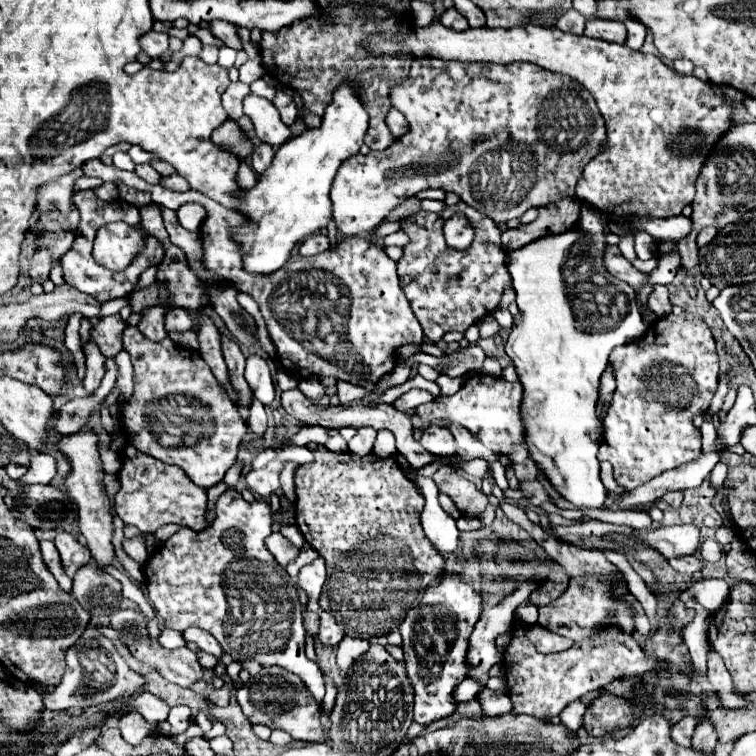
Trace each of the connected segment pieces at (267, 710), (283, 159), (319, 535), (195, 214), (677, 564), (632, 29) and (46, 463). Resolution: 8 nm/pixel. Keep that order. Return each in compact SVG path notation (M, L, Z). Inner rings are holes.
M276 665L262 667L258 675L250 677L248 683L244 683L242 689L236 691L236 701L240 703L250 723L268 725L270 729L282 729L300 741L314 741L314 743L328 741L328 735L320 723L322 713L318 711L312 693L304 687L304 681L298 675L290 673L288 669L280 669Z
M340 85L334 91L332 105L326 107L320 129L306 129L302 135L284 143L272 165L258 175L256 185L238 189L234 197L240 199L238 213L250 223L230 229L230 239L240 245L244 269L256 275L270 275L284 267L294 245L304 237L318 233L332 217L332 201L328 197L338 167L356 155L364 143L369 117L354 93L354 87Z
M316 447L314 463L300 465L296 475L296 525L304 539L326 559L328 579L324 583L318 605L330 613L342 631L350 637L374 639L390 631L398 631L402 617L418 605L426 587L444 575L444 559L424 537L420 513L424 497L406 477L394 459L376 455L352 457L350 453L334 455Z
M186 203L178 209L178 219L186 229L198 231L202 221L206 219L206 209L200 203Z
M694 555L672 559L670 565L672 565L678 573L682 573L682 575L694 575L694 573L698 573L698 571L704 569L704 561L698 559L698 557L694 557Z
M628 19L628 21L624 21L624 25L626 25L626 29L628 29L628 39L626 39L626 45L628 45L630 49L638 51L638 49L642 47L642 43L644 43L644 37L646 37L646 27L644 27L640 21L636 21L636 19Z
M34 453L30 457L30 469L26 475L18 479L20 485L32 485L32 483L50 483L50 479L56 473L56 461L48 453Z

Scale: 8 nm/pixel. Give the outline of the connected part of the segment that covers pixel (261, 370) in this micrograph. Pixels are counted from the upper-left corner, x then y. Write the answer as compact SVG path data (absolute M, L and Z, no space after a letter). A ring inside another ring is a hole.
M260 355L248 357L248 361L246 361L246 381L252 387L254 397L260 403L270 405L274 401L274 383L272 383L270 367Z

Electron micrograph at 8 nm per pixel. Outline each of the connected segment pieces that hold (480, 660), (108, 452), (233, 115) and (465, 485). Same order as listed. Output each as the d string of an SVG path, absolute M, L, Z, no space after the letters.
M528 577L526 585L520 585L514 593L510 593L508 597L504 597L498 605L494 605L492 609L486 609L482 615L480 615L480 621L476 623L474 631L472 631L472 637L470 637L470 649L467 652L467 663L469 665L469 677L478 679L480 683L486 683L488 681L488 671L494 663L498 663L502 659L502 653L496 649L494 641L498 635L502 633L508 633L512 629L512 617L514 617L514 609L526 601L530 597L530 593L536 589L536 583L540 581L540 577Z
M98 447L98 449L100 449L100 459L102 459L102 465L104 465L104 471L106 473L118 473L120 455L112 449L106 449L106 447Z
M230 83L230 87L222 93L222 105L228 113L230 119L240 119L244 113L242 113L242 97L250 95L250 85L246 83Z
M440 467L434 475L436 485L442 493L446 493L450 499L454 499L456 507L466 517L478 517L484 507L488 505L488 497L462 473L454 473L454 467Z

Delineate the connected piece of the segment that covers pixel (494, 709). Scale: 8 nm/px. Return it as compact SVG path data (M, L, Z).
M490 689L480 693L478 701L482 705L484 715L493 717L510 713L512 701L507 693L507 690L490 691Z

